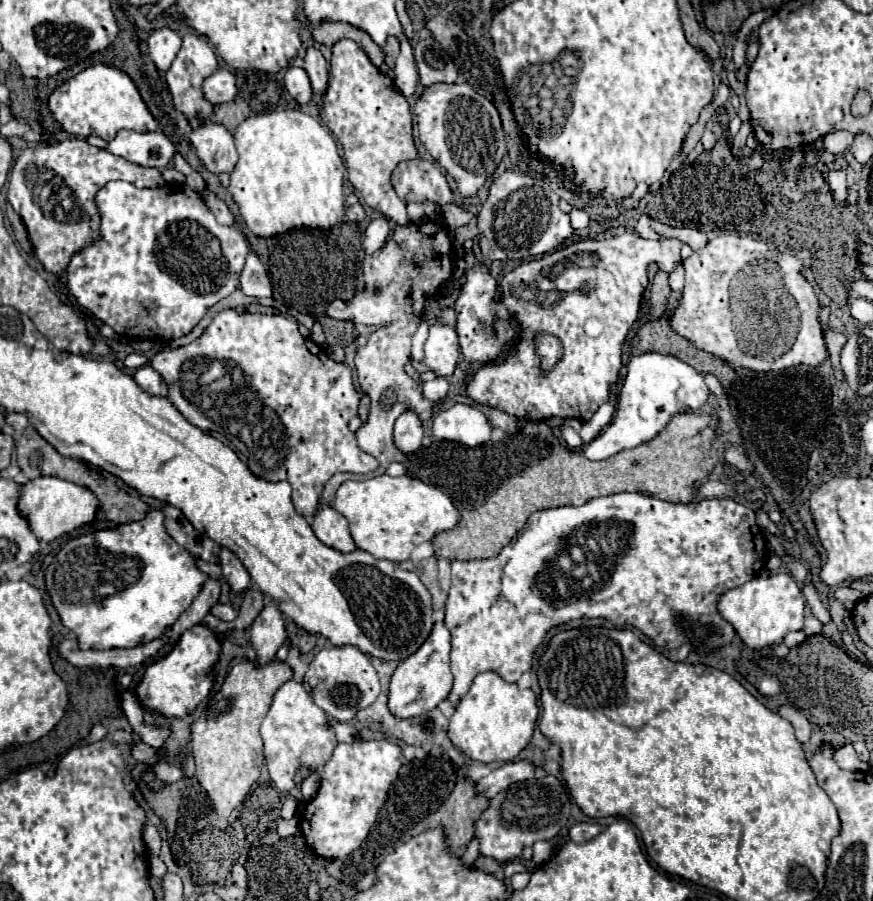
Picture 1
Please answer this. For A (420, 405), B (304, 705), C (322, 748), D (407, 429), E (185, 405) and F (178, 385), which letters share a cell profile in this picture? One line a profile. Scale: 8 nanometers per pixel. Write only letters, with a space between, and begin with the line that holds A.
A
B C
D
E F

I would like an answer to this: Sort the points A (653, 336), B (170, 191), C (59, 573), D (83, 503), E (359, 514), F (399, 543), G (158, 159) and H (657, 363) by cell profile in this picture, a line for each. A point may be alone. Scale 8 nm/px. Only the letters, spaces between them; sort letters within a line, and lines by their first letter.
A
B
C
D
E F
G
H

